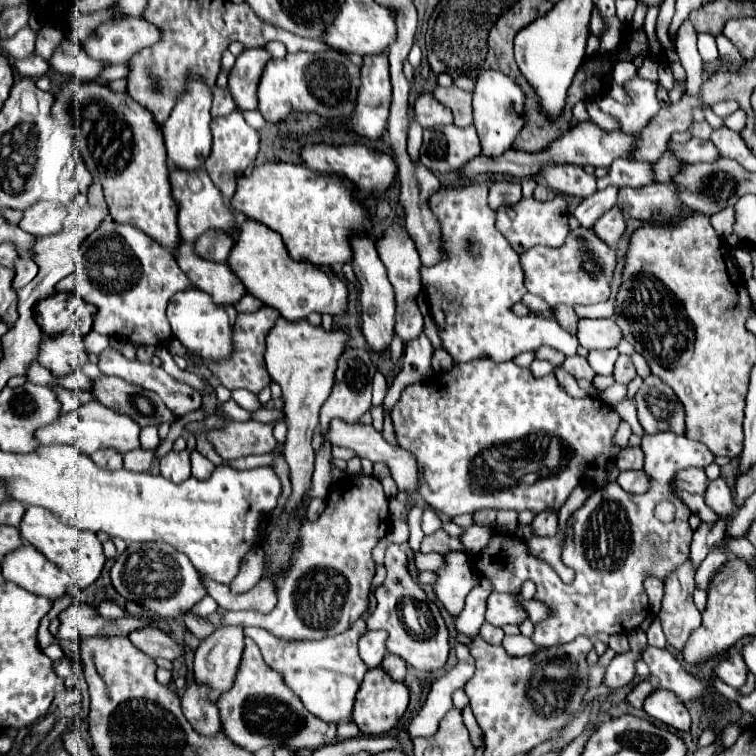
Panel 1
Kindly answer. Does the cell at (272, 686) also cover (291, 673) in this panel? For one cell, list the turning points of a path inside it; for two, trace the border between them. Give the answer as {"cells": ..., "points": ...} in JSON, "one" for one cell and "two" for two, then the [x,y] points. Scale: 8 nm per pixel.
{"cells":"two","points":[[268,666],[270,669],[277,671],[277,674],[281,675],[281,680],[283,680],[285,686],[288,686],[293,691],[293,694],[296,694]]}

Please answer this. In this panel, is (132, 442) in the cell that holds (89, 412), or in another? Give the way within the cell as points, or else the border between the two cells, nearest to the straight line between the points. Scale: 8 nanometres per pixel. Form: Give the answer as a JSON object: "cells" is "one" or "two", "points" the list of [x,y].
{"cells":"one","points":[[108,418]]}

